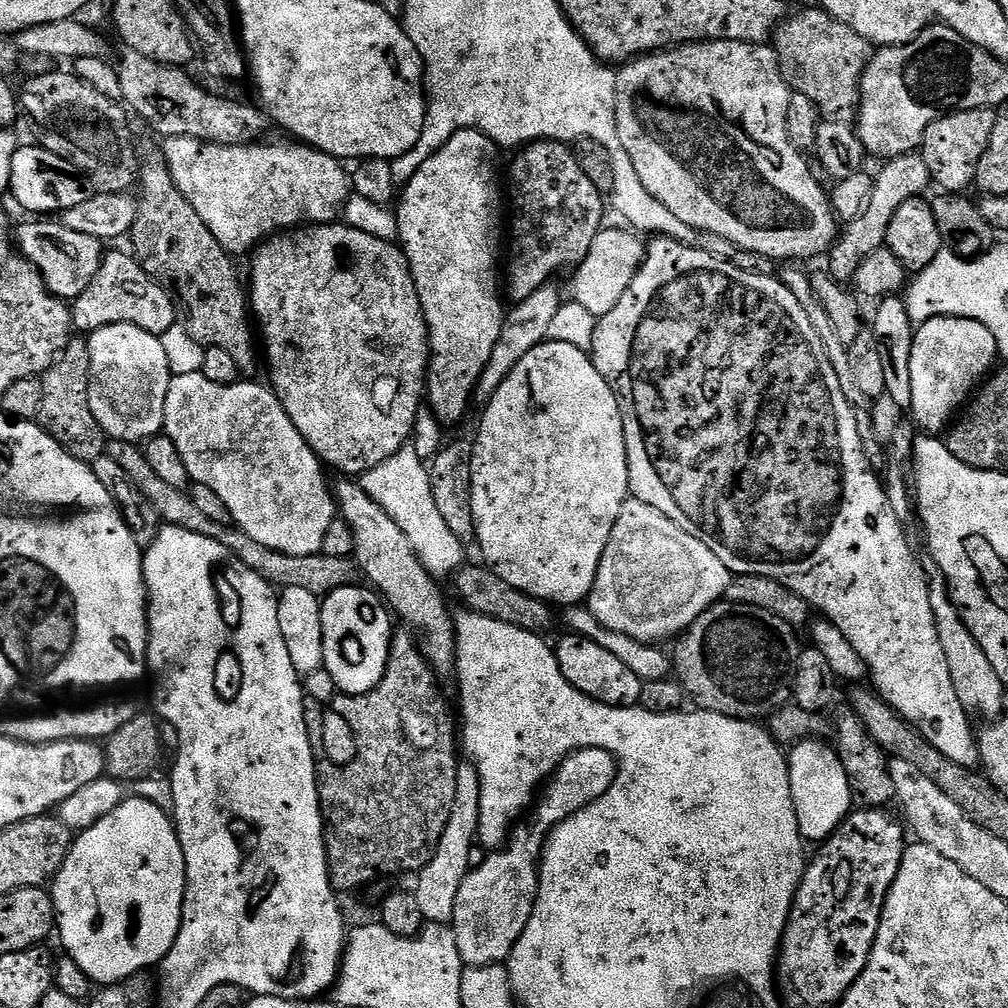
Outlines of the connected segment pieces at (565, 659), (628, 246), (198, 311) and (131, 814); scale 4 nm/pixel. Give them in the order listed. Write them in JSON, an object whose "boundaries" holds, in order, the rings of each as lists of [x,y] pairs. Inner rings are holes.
{"boundaries":[[[[564,634],[564,637],[554,644],[554,651],[566,682],[570,682],[570,686],[574,686],[591,700],[609,704],[618,710],[628,710],[639,705],[644,681],[638,678],[638,674],[634,674],[634,670],[630,670],[630,666],[614,658],[610,650],[598,646],[598,642],[585,636]]],[[[623,228],[601,229],[595,236],[594,242],[584,259],[575,272],[574,296],[575,303],[588,310],[590,314],[599,318],[614,310],[622,294],[629,288],[630,282],[636,277],[641,262],[646,255],[646,246],[637,233]]],[[[159,147],[143,149],[142,167],[138,172],[138,200],[136,205],[136,217],[132,223],[130,241],[131,251],[134,253],[138,263],[155,280],[160,281],[172,294],[173,300],[178,305],[178,320],[184,328],[198,341],[199,344],[211,346],[220,344],[222,350],[227,350],[238,362],[238,370],[241,377],[252,378],[256,372],[256,352],[258,356],[258,344],[252,341],[254,336],[254,324],[250,319],[250,304],[246,299],[246,288],[240,285],[236,277],[236,268],[232,265],[233,257],[210,234],[206,222],[198,218],[194,206],[186,200],[182,190],[178,188]]],[[[125,798],[122,803],[115,808],[110,814],[106,814],[106,818],[102,818],[97,824],[90,826],[88,829],[81,831],[79,835],[72,841],[72,848],[68,851],[68,857],[64,859],[63,866],[60,867],[60,871],[56,873],[54,879],[50,884],[50,895],[52,898],[52,906],[54,909],[54,924],[58,929],[58,936],[60,932],[60,940],[64,943],[63,951],[70,958],[74,958],[74,962],[78,962],[78,966],[82,966],[82,970],[85,974],[91,978],[97,985],[107,986],[110,984],[116,984],[119,980],[125,980],[133,976],[135,972],[143,972],[145,970],[152,970],[159,965],[160,961],[164,959],[164,955],[172,949],[174,942],[178,938],[180,933],[180,919],[182,918],[182,910],[184,909],[184,891],[186,890],[186,858],[182,854],[182,846],[178,842],[178,834],[176,832],[176,826],[173,817],[169,813],[163,812],[158,806],[154,806],[154,802],[146,802],[145,800],[137,800],[135,798]]]]}

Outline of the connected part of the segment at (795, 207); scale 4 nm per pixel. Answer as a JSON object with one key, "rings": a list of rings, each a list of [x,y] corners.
{"rings":[[[702,40],[669,47],[651,54],[637,56],[623,65],[624,69],[616,72],[616,129],[622,146],[626,146],[634,169],[642,180],[642,185],[658,202],[666,206],[679,220],[697,232],[718,234],[740,248],[757,252],[770,259],[792,262],[795,256],[812,256],[815,252],[823,253],[837,239],[838,217],[832,210],[829,193],[812,177],[808,169],[805,153],[793,146],[788,133],[788,111],[792,101],[792,89],[780,67],[775,47],[767,43],[748,44],[745,40]]]}

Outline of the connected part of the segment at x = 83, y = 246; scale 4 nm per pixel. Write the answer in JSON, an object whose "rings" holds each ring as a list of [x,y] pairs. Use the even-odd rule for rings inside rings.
{"rings":[[[36,218],[33,224],[17,227],[14,240],[20,253],[38,269],[46,282],[48,289],[59,300],[71,302],[79,298],[82,290],[90,286],[94,274],[98,274],[102,259],[102,242],[90,234],[79,233],[66,227],[62,222],[52,218]]]}

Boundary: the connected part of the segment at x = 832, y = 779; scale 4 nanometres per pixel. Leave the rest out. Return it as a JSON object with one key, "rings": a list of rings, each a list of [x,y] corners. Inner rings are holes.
{"rings":[[[816,738],[799,741],[788,756],[788,773],[800,835],[808,842],[827,841],[854,808],[854,793],[835,747],[827,748]]]}

